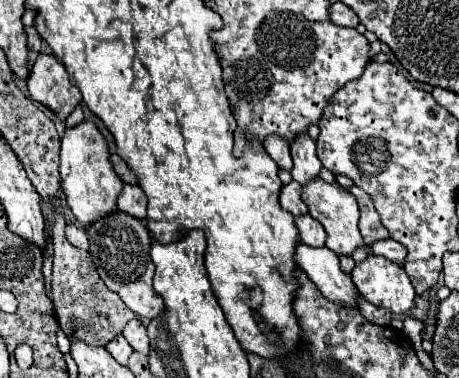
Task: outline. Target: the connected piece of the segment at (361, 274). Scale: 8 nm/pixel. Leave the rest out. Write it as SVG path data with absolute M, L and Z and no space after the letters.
M368 254L350 272L358 292L374 306L386 308L392 314L406 314L414 304L414 286L402 266Z

